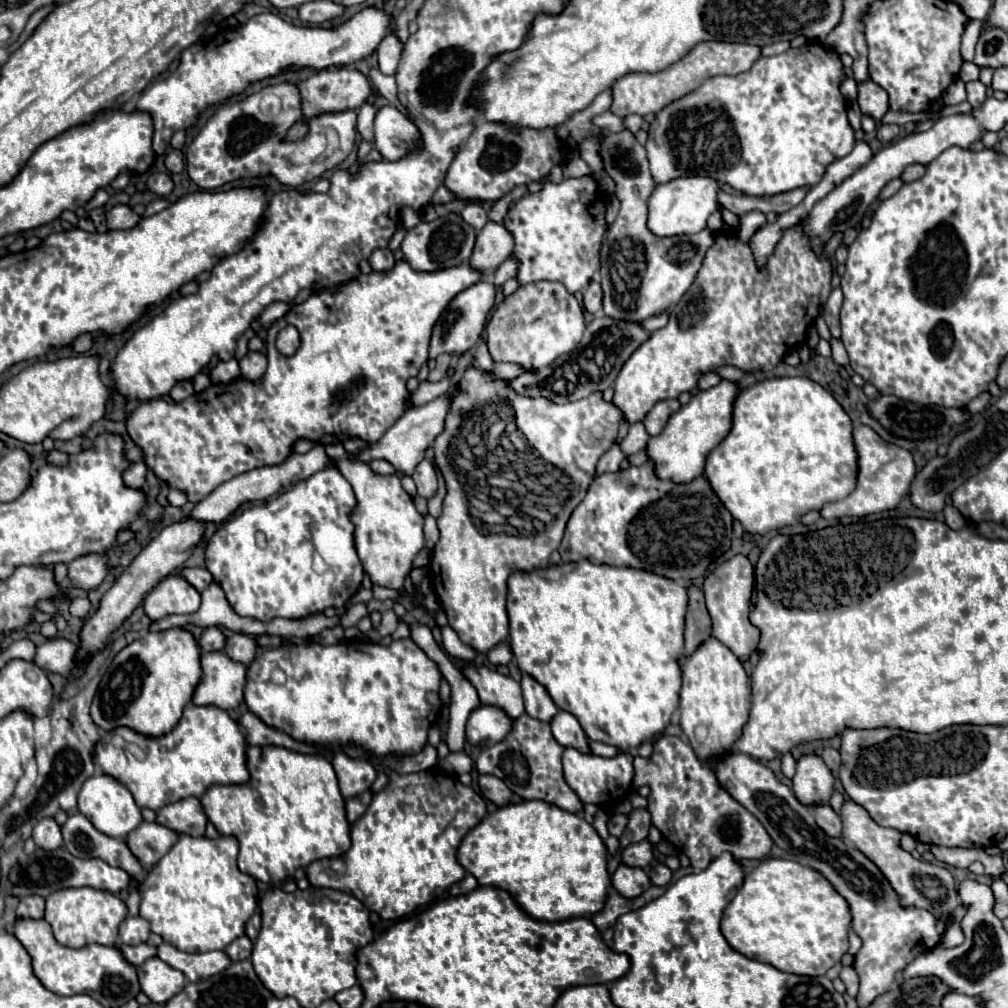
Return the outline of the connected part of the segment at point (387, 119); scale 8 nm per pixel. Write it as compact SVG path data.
M383 105L375 113L373 121L375 141L373 147L387 161L397 161L409 151L413 151L419 143L419 131L415 125L393 105Z

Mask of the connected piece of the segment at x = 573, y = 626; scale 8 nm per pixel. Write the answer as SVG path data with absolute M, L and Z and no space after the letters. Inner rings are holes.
M591 561L579 563L561 563L549 565L547 569L535 569L531 573L515 571L509 577L509 595L507 595L507 613L511 623L509 645L517 659L517 665L523 673L535 677L551 695L559 709L573 713L589 739L601 741L617 747L619 751L633 751L641 743L655 739L665 731L673 711L679 705L681 691L681 659L683 659L683 617L687 611L687 589L667 577L659 577L649 571L631 569L631 567L613 567L613 565L595 565Z

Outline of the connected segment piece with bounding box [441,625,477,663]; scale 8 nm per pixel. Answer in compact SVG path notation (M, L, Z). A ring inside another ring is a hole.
M449 625L443 627L441 633L443 633L443 649L445 649L451 657L463 659L463 661L467 663L467 661L471 661L471 659L477 655L477 651L471 649L469 645L465 645Z

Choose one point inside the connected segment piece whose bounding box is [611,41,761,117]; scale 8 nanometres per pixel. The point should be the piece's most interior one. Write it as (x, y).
(641, 93)

